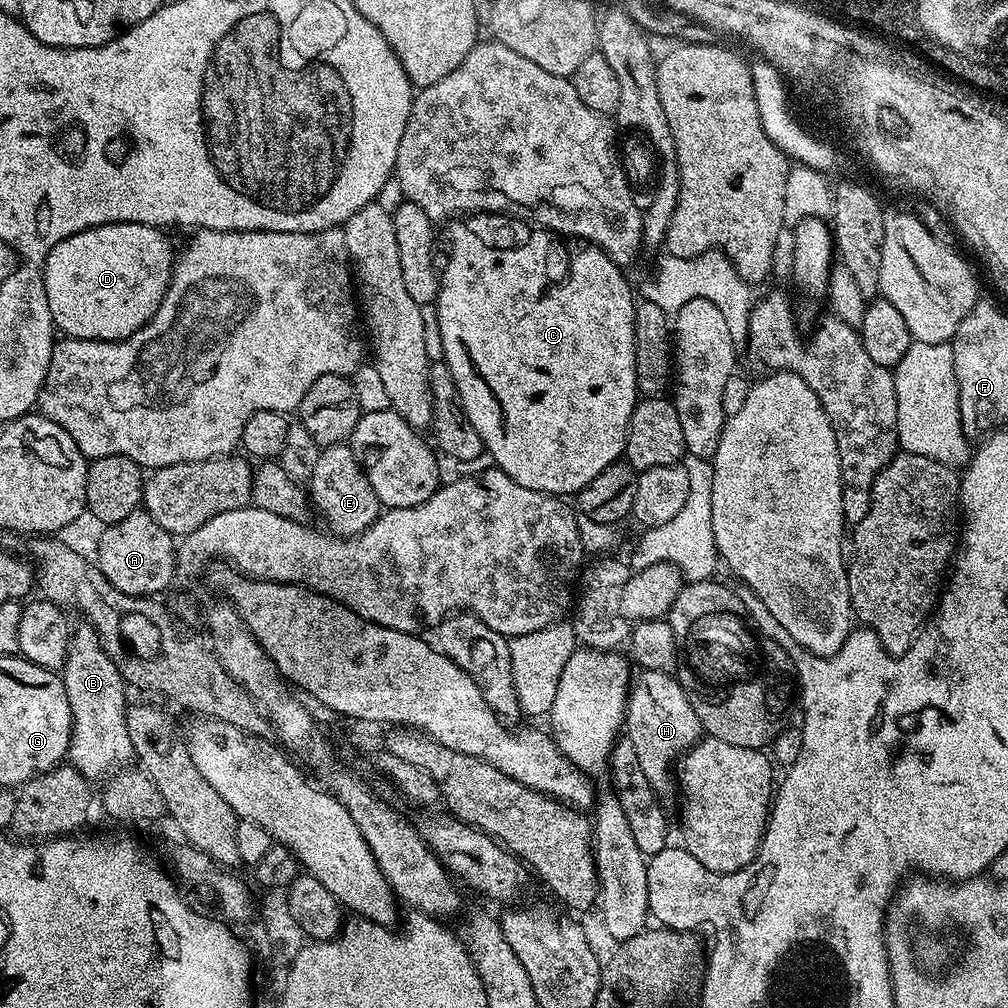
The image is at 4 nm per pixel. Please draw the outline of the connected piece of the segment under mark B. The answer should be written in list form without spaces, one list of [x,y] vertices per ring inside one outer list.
[[[87,622],[81,625],[77,632],[75,629],[68,637],[66,662],[62,669],[64,689],[66,698],[70,702],[72,715],[72,746],[68,749],[67,759],[71,767],[77,768],[89,782],[100,782],[113,770],[127,765],[133,759],[130,734],[126,730],[126,714],[130,707],[130,700],[124,697],[126,681],[122,675],[121,665],[108,657],[108,651],[105,650],[104,643],[100,641],[95,628]]]

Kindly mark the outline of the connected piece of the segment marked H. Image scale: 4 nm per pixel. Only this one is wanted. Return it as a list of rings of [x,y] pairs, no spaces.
[[[645,671],[639,675],[628,693],[628,707],[624,713],[626,739],[634,746],[642,774],[646,774],[653,791],[658,797],[666,798],[674,792],[674,765],[701,739],[702,729],[694,706],[690,706],[686,688],[675,680],[675,675]]]

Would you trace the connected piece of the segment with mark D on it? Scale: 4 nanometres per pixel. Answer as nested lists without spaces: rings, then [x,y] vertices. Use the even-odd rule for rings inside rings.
[[[103,224],[58,242],[44,260],[42,275],[53,325],[74,340],[125,340],[150,322],[172,281],[174,251],[159,227],[150,224]]]

